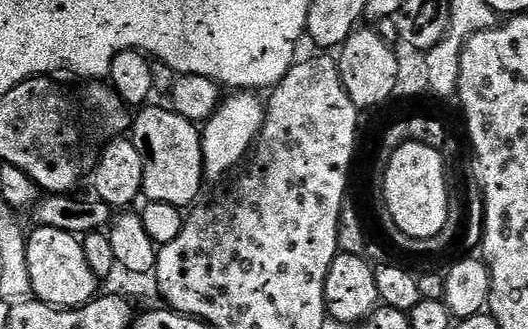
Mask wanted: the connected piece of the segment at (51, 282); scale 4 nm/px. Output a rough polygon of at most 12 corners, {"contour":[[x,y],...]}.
{"contour":[[37,225],[26,264],[39,301],[74,310],[98,279],[77,235]]}

